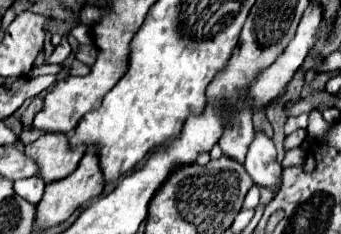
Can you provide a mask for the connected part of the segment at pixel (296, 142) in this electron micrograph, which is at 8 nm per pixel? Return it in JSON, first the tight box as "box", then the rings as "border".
{"box":[284,128,308,150],"border":[[[300,128],[300,130],[296,130],[296,132],[292,132],[290,136],[286,136],[286,142],[284,142],[284,146],[286,146],[286,150],[290,150],[290,148],[296,148],[296,146],[302,146],[302,142],[308,138],[308,130],[306,128]]]}

